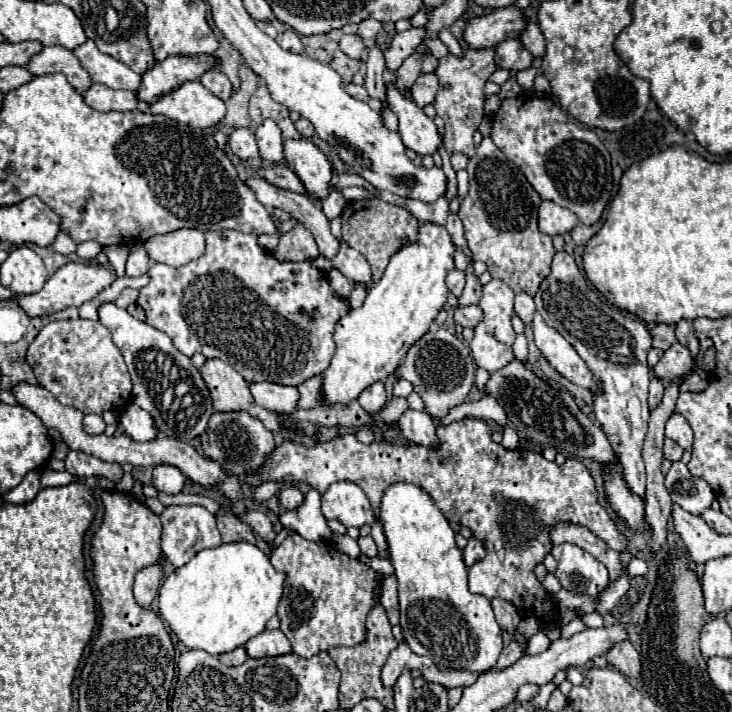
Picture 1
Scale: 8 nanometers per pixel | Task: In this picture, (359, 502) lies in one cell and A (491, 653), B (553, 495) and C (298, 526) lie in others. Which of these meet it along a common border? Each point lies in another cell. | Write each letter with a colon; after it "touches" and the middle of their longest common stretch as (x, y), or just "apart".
A: touches (384, 536)
B: touches (359, 487)
C: touches (321, 510)

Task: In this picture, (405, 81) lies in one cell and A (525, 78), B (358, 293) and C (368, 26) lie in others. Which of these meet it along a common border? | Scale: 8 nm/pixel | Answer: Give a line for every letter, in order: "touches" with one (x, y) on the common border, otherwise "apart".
A: apart
B: apart
C: apart

